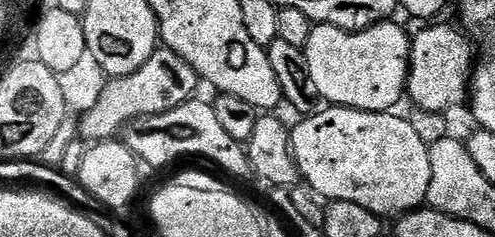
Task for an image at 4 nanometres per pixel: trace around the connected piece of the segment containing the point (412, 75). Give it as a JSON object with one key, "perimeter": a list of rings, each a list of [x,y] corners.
{"perimeter":[[[440,24],[425,25],[428,26],[425,30],[414,34],[411,39],[412,51],[408,57],[407,101],[412,101],[418,109],[428,114],[452,110],[463,102],[465,105],[470,94],[470,63],[473,61],[473,43],[463,29],[436,25]]]}

